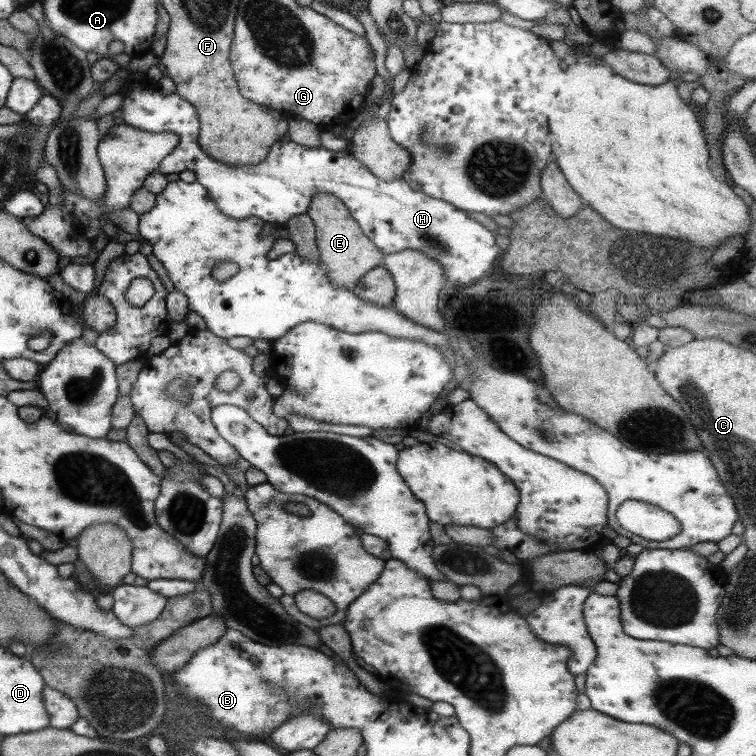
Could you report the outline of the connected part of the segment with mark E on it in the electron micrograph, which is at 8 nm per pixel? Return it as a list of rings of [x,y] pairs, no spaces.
[[[315,192],[307,209],[307,217],[313,222],[319,260],[331,284],[346,289],[353,286],[366,272],[379,265],[384,255],[362,233],[345,205],[335,199],[335,196]]]

